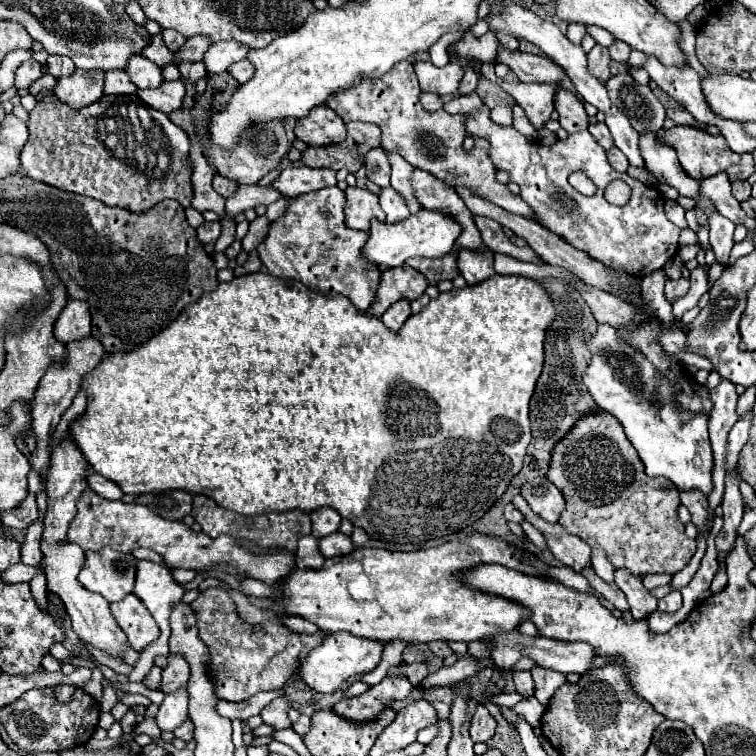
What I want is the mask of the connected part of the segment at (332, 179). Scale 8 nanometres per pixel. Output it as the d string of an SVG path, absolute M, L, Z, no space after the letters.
M288 167L272 183L286 197L296 197L302 193L318 191L336 185L336 171L332 169L312 169L312 167Z

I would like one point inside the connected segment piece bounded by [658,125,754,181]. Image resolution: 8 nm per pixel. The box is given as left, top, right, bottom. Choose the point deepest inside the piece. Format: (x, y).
(701, 155)

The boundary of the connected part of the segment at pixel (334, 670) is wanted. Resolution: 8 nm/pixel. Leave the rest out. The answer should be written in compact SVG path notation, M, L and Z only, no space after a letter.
M330 633L324 637L322 645L318 645L316 649L312 649L304 661L300 661L296 665L296 673L300 675L300 679L314 691L318 693L334 693L340 689L340 685L354 677L354 675L362 675L368 673L372 669L376 669L376 665L380 663L384 645L380 641L370 641L370 639L362 639L350 633Z

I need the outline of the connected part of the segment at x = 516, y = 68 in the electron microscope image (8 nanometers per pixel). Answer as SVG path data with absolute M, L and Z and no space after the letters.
M506 47L498 49L494 63L508 65L522 83L562 83L562 77L566 75L560 65L544 55L510 51Z

